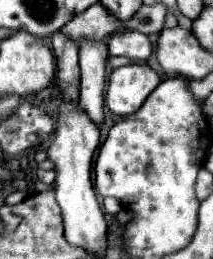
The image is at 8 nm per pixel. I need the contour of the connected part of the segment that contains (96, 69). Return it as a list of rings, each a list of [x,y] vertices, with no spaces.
[[[79,42],[79,66],[81,66],[81,110],[87,112],[93,124],[103,124],[103,88],[105,88],[105,64],[107,44]]]

